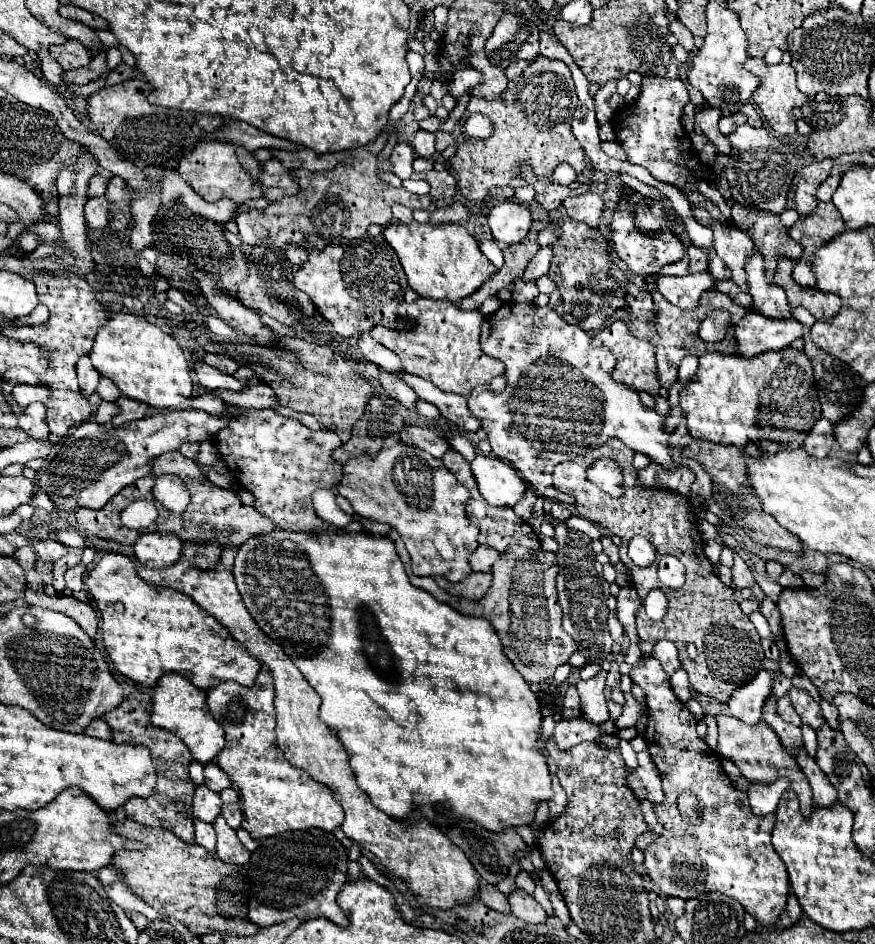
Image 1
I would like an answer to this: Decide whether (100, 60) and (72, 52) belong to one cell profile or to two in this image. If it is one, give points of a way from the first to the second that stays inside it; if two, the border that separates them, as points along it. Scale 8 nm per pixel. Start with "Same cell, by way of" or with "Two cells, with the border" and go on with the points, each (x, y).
Two cells, with the border (64, 70), (80, 69), (81, 67), (86, 67), (90, 63), (93, 53)

